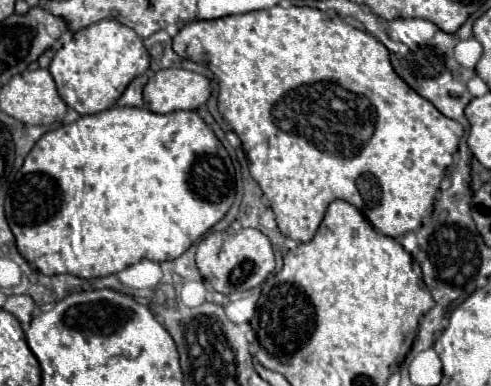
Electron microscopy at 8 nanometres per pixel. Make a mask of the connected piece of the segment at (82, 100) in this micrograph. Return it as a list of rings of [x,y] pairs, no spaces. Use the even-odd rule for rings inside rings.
[[[99,20],[81,28],[65,42],[53,56],[49,72],[57,84],[59,96],[73,110],[83,114],[97,114],[115,106],[127,84],[149,68],[149,54],[143,40],[125,24],[117,20]]]

